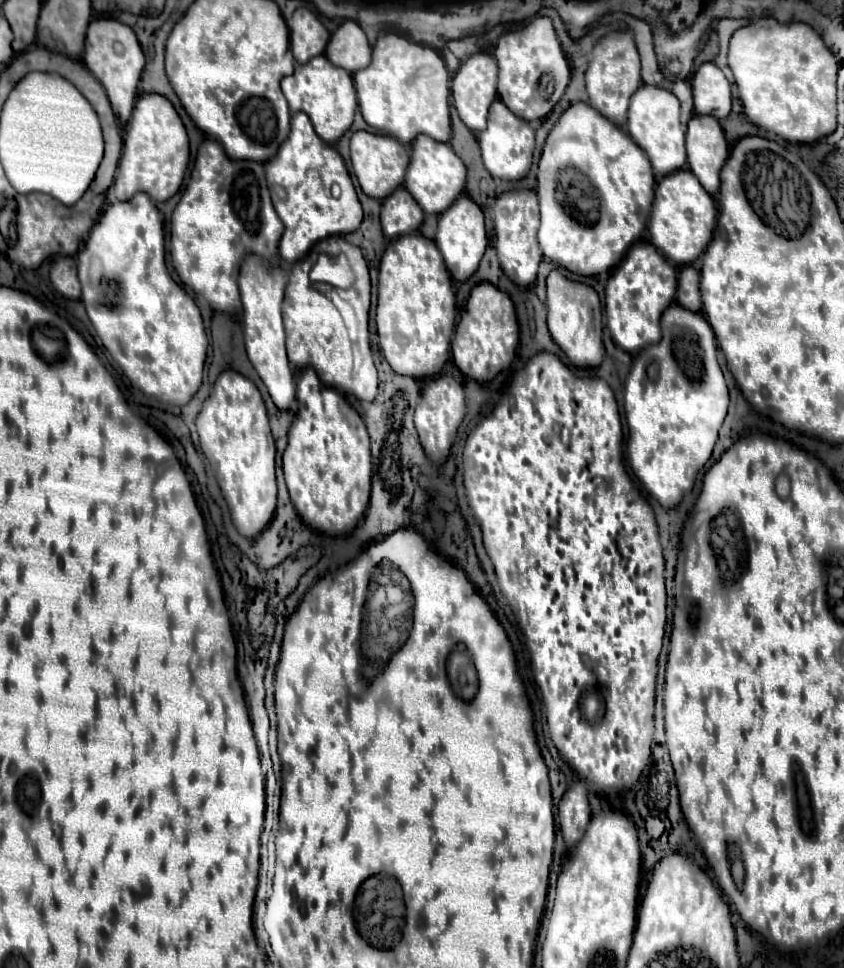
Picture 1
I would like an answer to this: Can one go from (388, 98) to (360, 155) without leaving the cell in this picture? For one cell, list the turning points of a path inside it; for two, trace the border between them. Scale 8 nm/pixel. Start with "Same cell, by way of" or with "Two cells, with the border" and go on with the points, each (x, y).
Two cells, with the border (373, 131), (382, 133), (382, 135), (392, 136), (393, 138), (399, 140), (399, 142), (402, 142), (404, 145), (409, 146)

